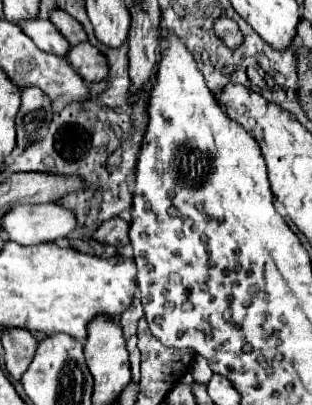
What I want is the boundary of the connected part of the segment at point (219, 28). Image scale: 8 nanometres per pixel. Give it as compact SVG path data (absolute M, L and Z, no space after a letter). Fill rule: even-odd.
M220 17L220 19L216 21L214 29L216 29L216 35L218 35L220 39L224 39L224 43L226 43L230 49L236 49L236 47L242 43L242 33L240 33L240 29L238 29L238 25L236 25L234 21L230 21L230 19L226 19L226 17Z

